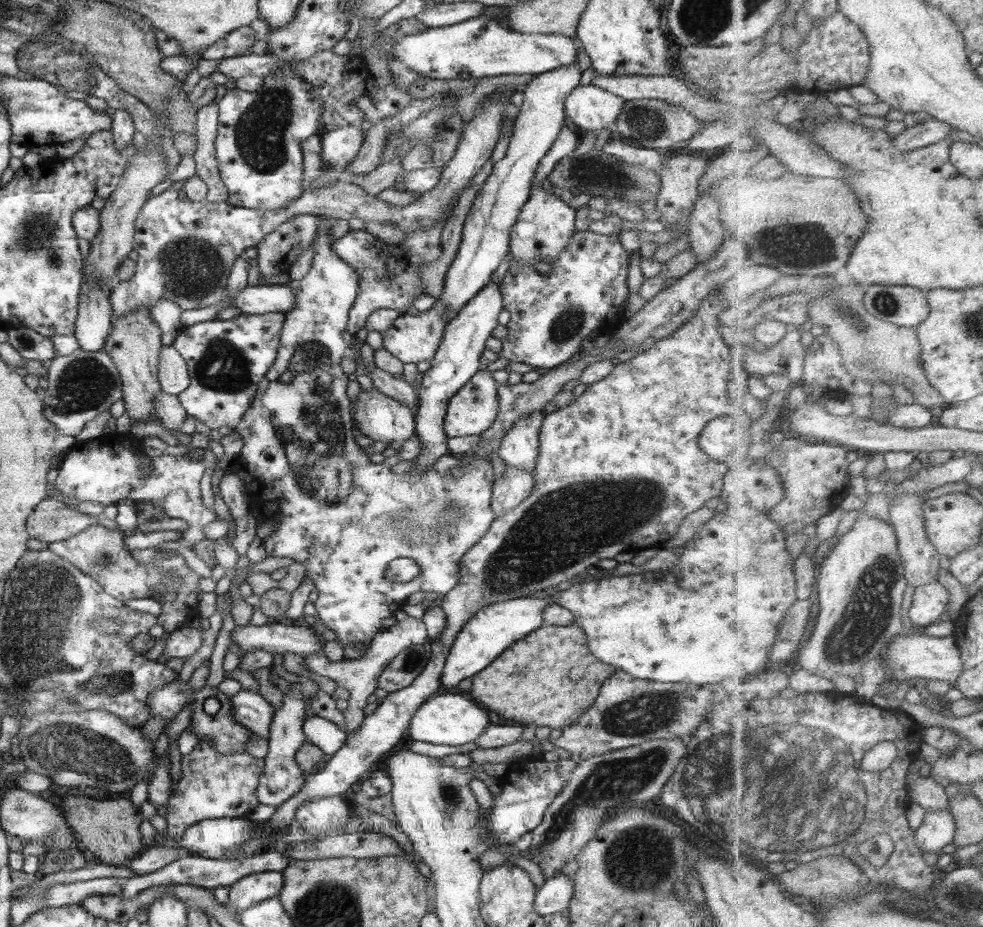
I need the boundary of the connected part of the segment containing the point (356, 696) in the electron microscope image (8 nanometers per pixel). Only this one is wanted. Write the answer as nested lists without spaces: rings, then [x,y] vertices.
[[[406,618],[406,620],[396,621],[386,630],[380,630],[370,642],[369,648],[358,659],[342,659],[340,661],[331,662],[326,656],[304,656],[305,666],[318,676],[328,676],[336,682],[337,686],[342,686],[350,692],[348,706],[343,711],[344,720],[346,723],[347,734],[354,734],[356,728],[362,726],[366,714],[366,708],[369,697],[374,694],[378,687],[378,677],[382,671],[388,666],[388,663],[400,654],[402,650],[406,650],[412,644],[424,644],[427,640],[427,630],[424,622],[420,618]]]

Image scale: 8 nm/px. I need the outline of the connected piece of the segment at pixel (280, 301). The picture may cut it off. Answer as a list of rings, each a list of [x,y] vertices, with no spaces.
[[[251,282],[236,291],[232,306],[240,308],[242,314],[266,314],[290,311],[294,307],[294,290],[290,284],[264,285]]]

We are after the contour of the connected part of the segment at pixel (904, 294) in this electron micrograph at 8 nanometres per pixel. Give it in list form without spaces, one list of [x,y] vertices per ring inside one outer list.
[[[867,286],[865,304],[878,318],[908,327],[920,326],[932,312],[927,292],[914,286]]]

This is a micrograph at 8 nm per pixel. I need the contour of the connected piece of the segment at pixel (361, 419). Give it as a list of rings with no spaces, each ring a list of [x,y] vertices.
[[[374,386],[372,390],[362,390],[358,394],[354,402],[353,422],[364,436],[368,436],[376,442],[380,440],[380,442],[391,443],[397,440],[403,443],[415,436],[415,417],[410,411],[410,407],[390,396],[386,396]]]

